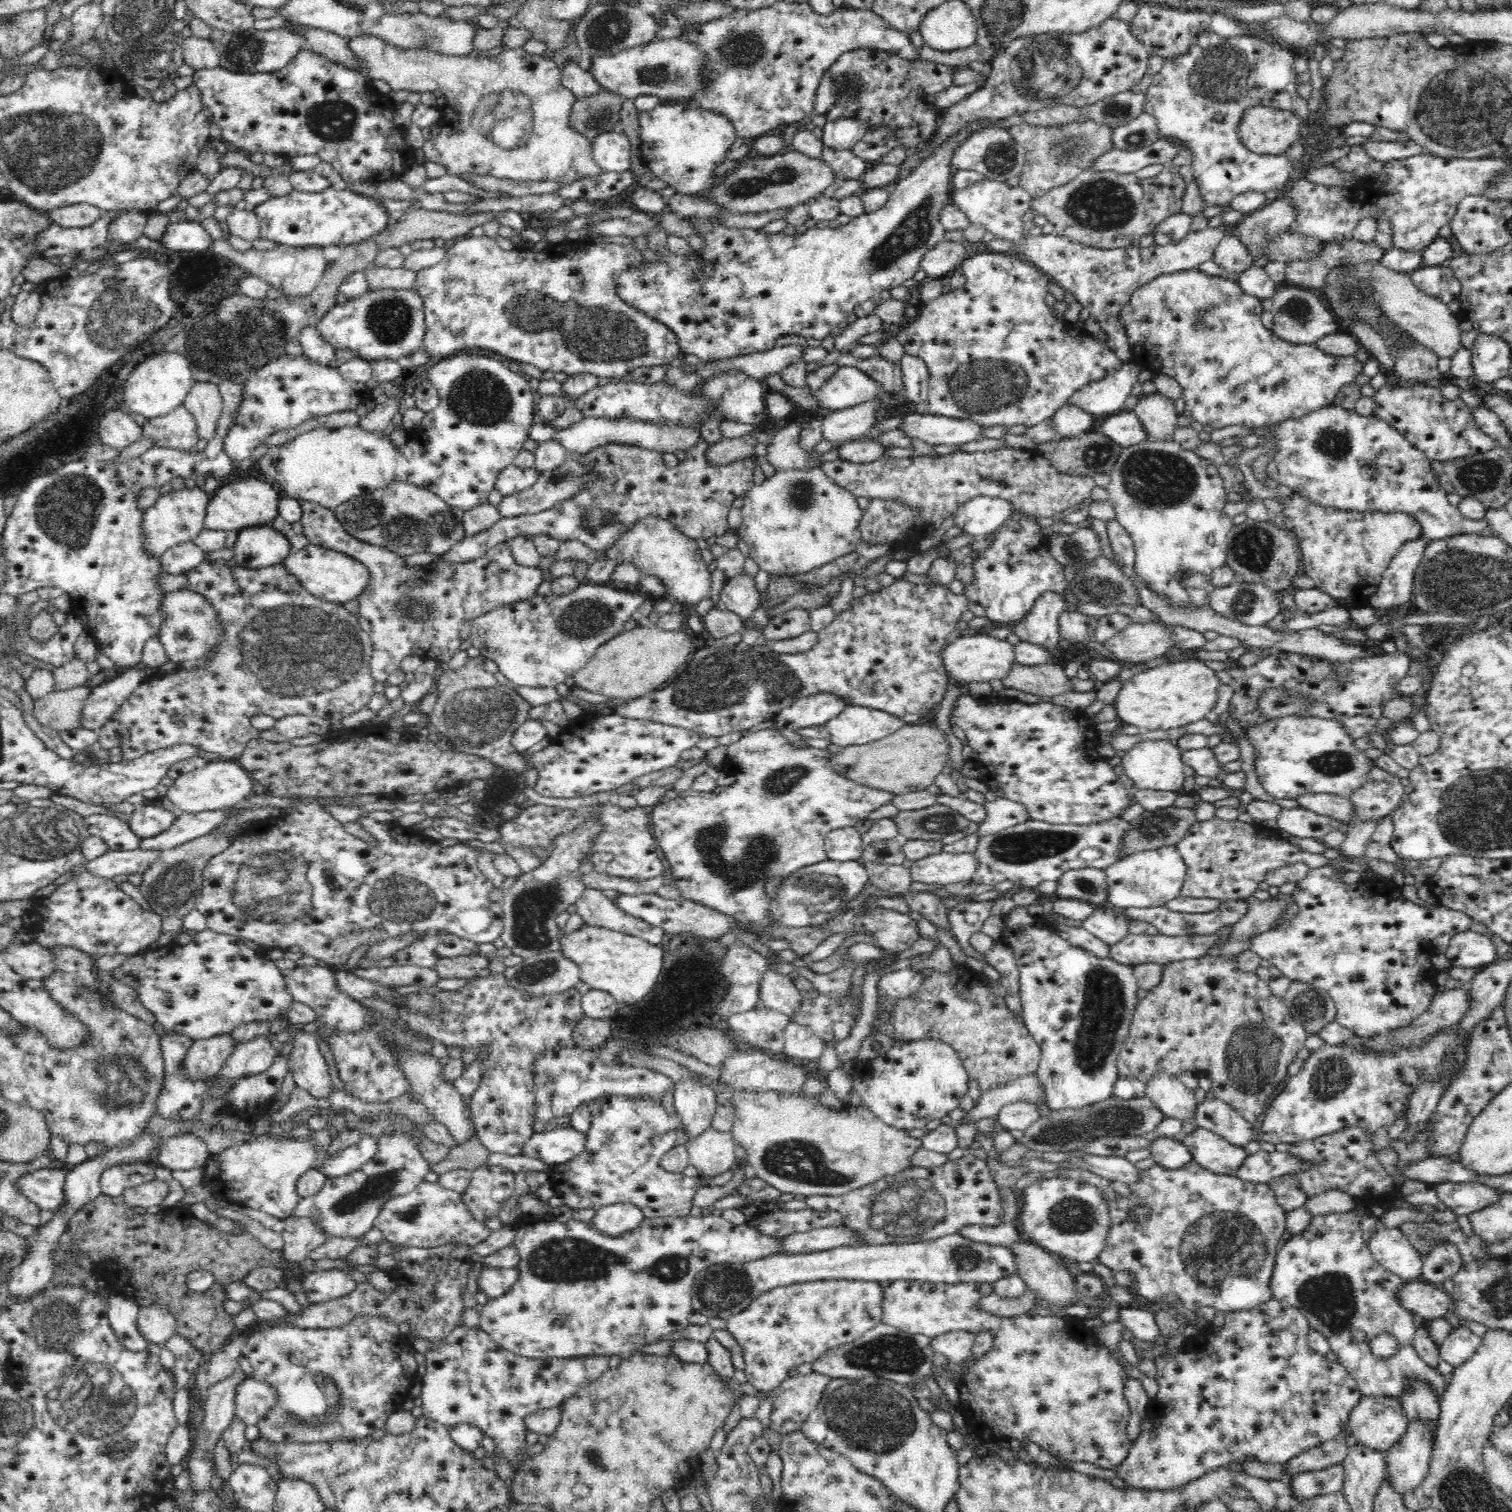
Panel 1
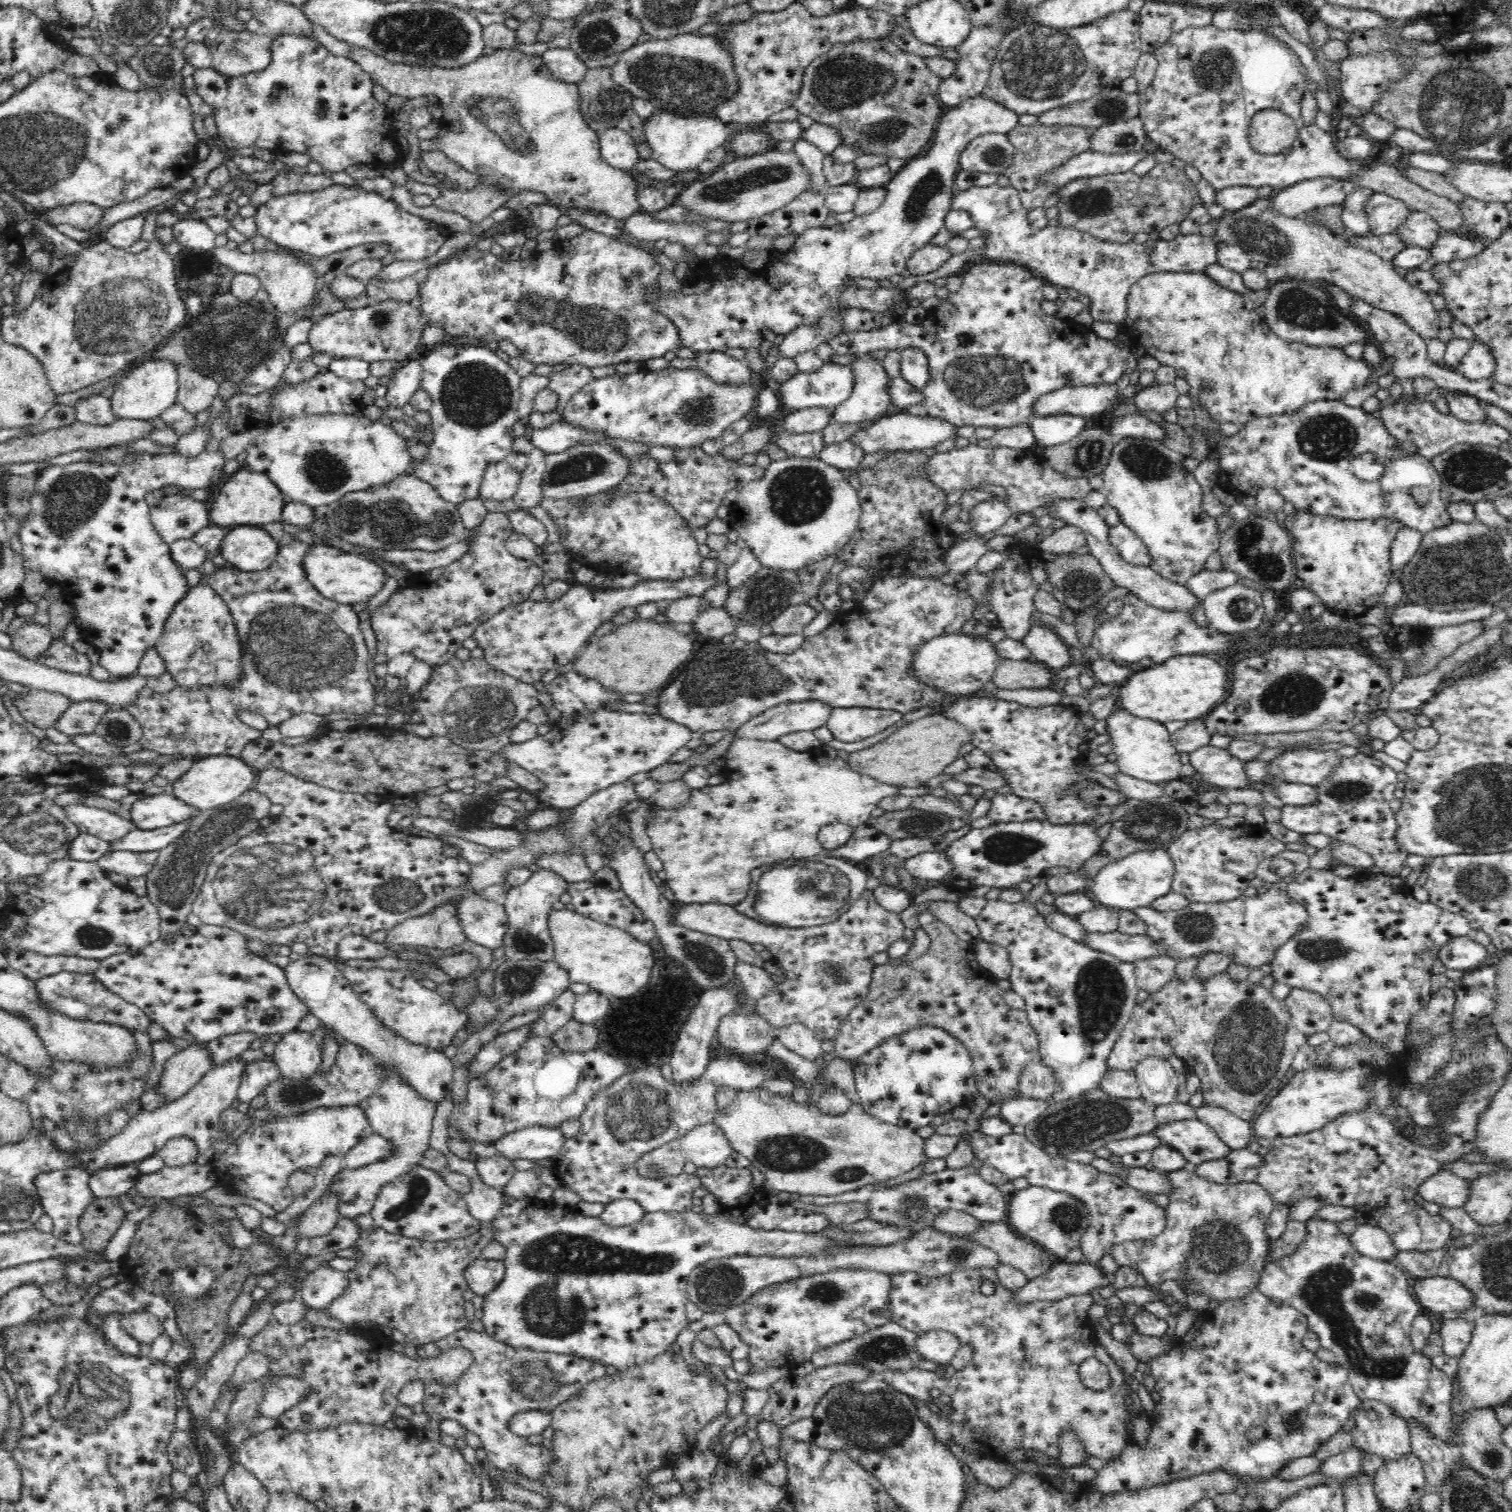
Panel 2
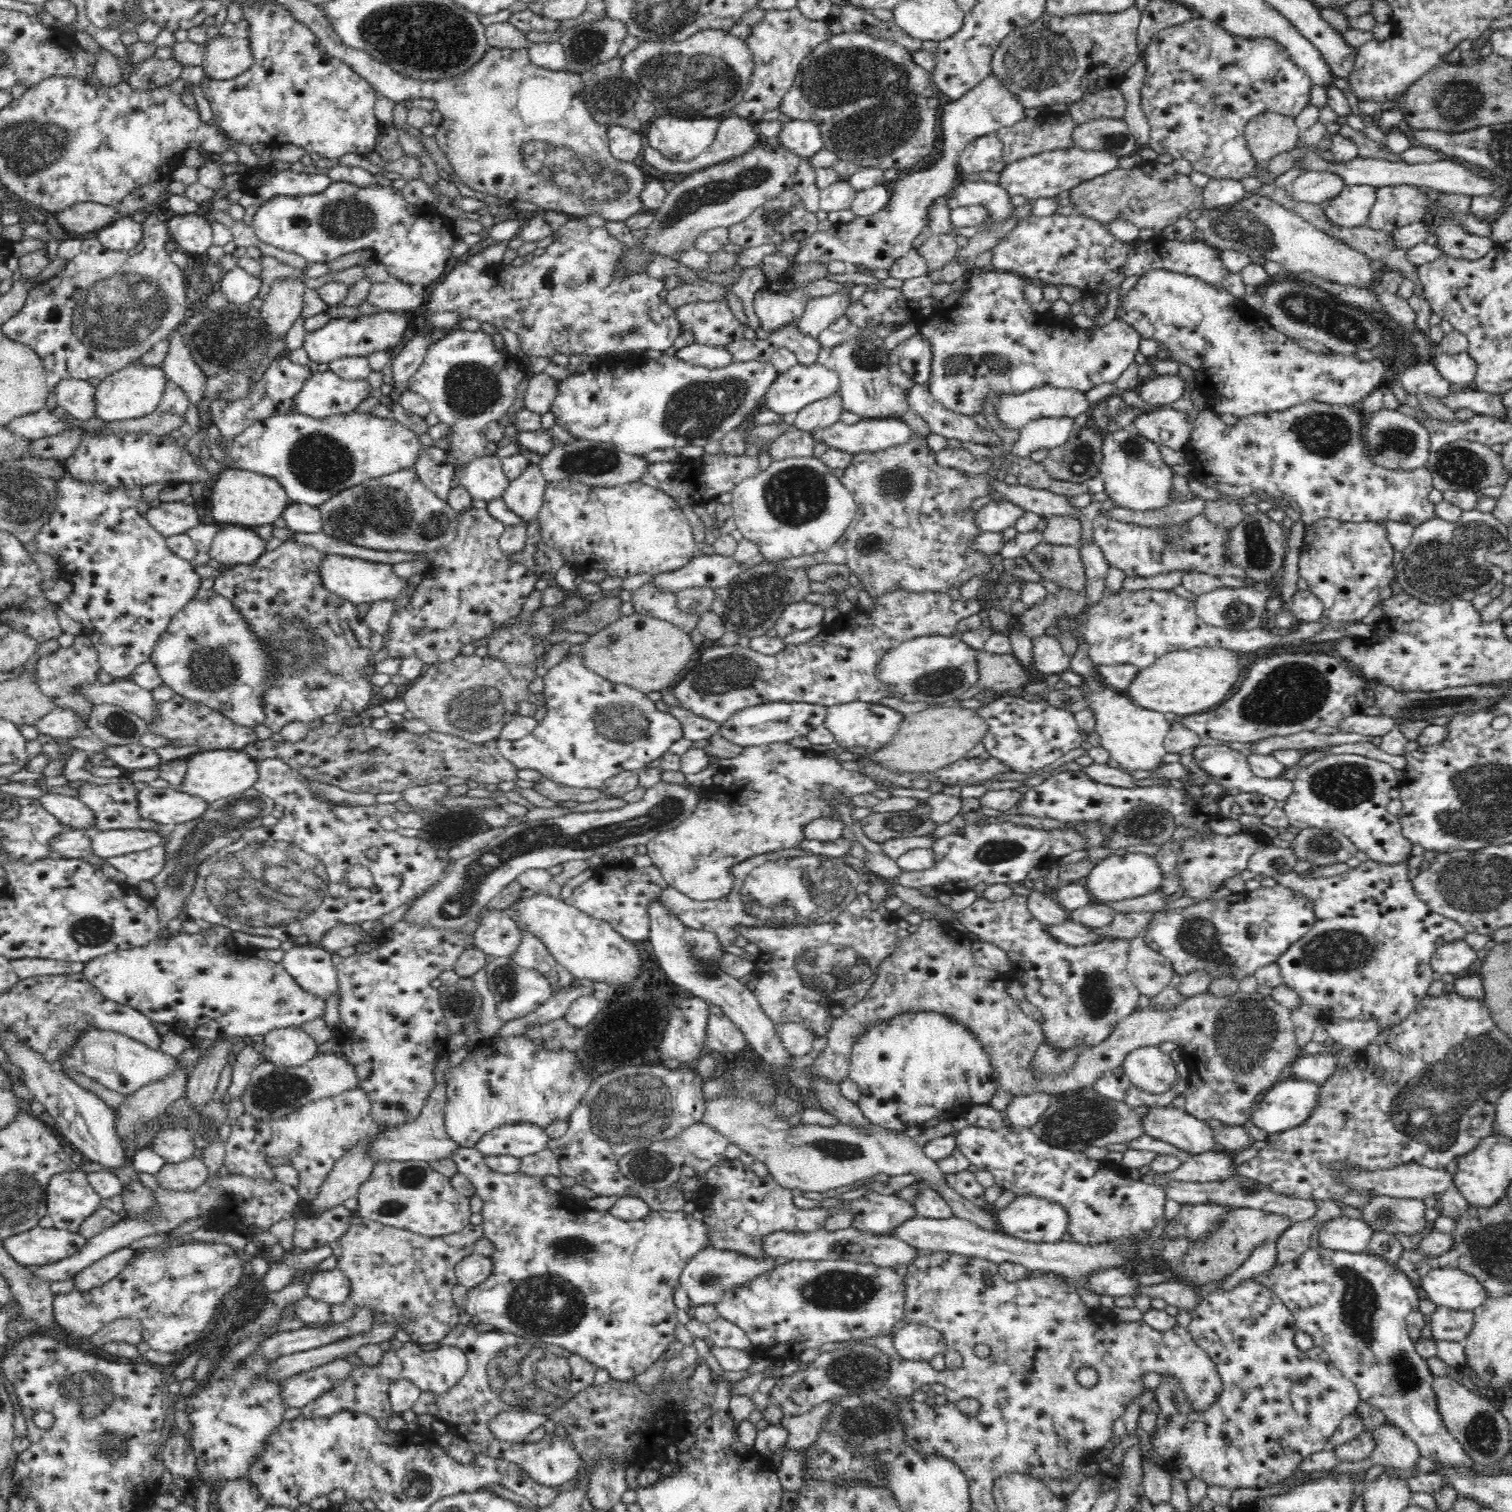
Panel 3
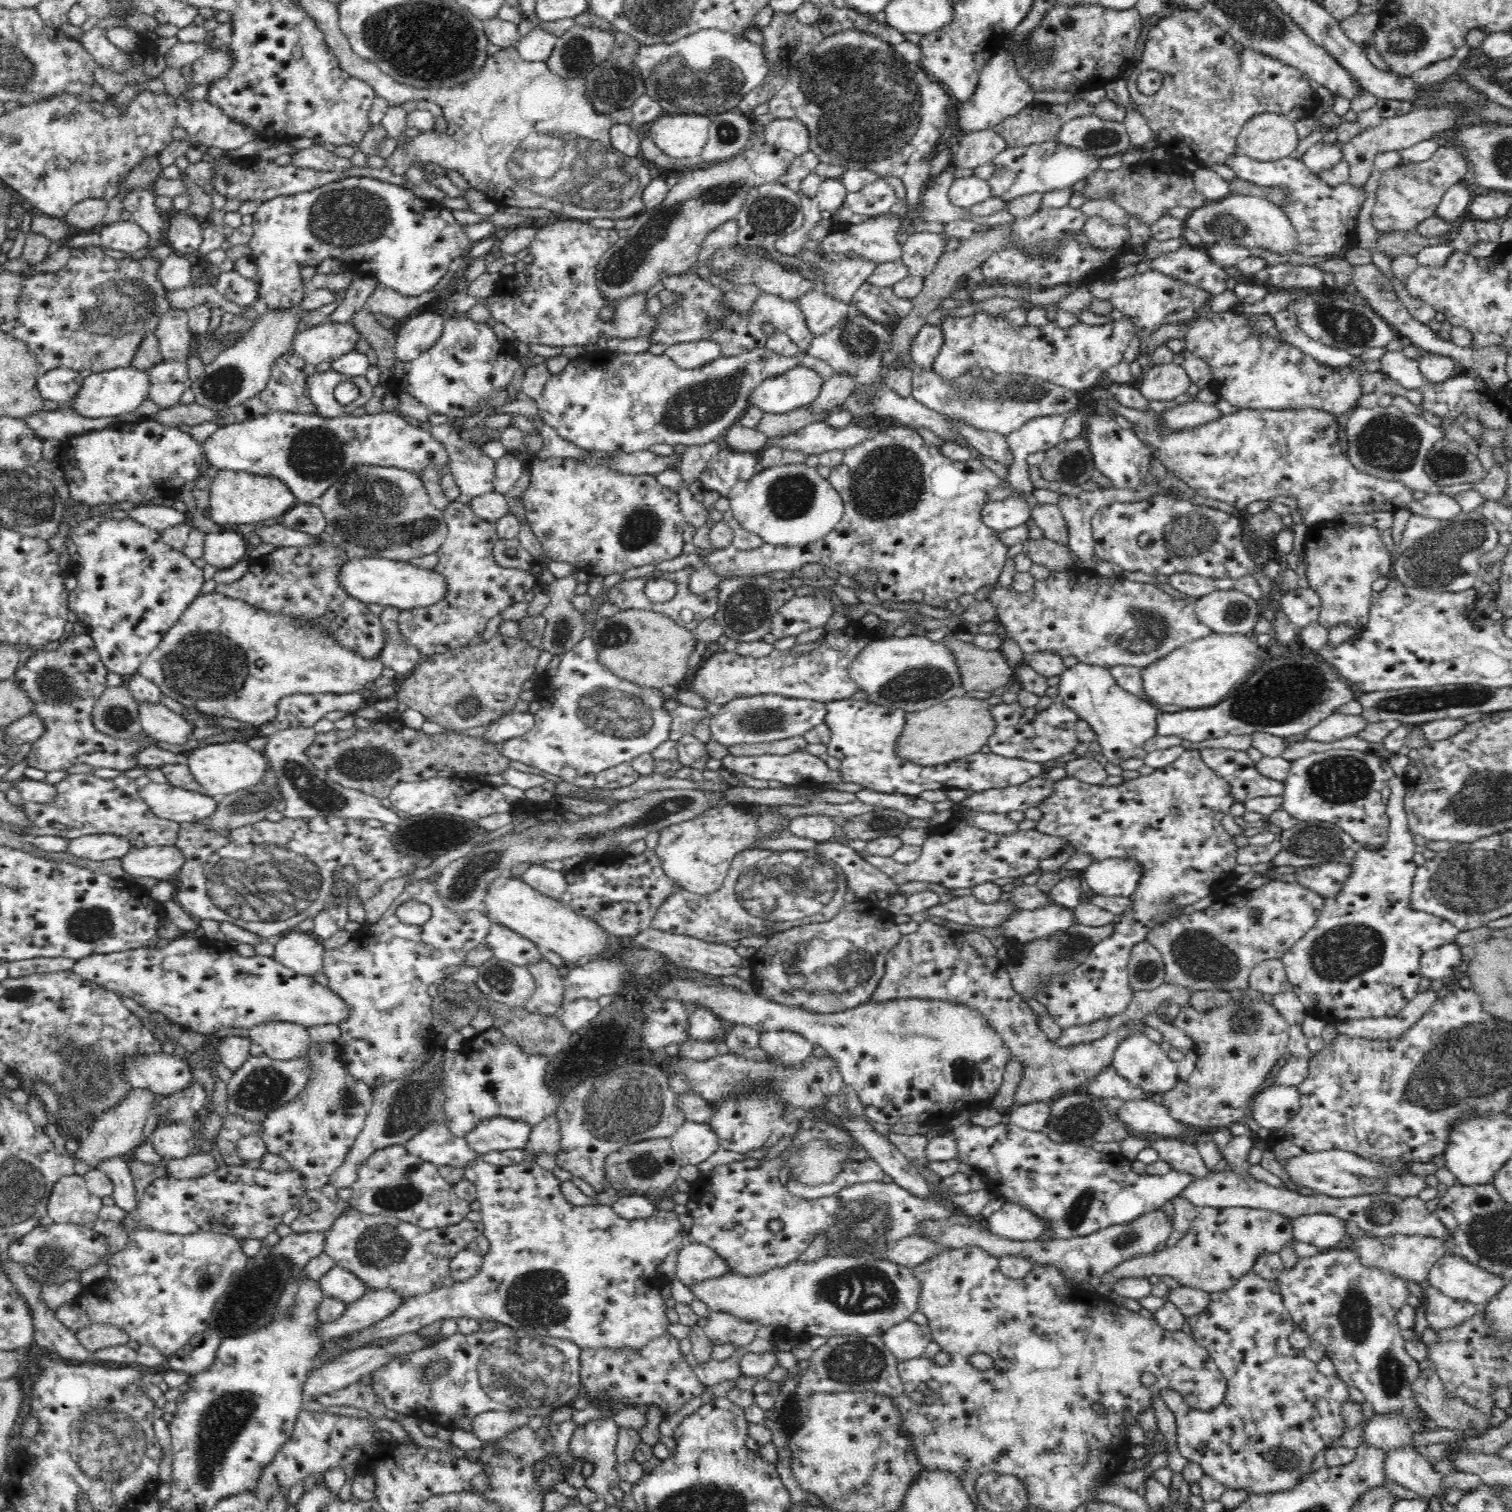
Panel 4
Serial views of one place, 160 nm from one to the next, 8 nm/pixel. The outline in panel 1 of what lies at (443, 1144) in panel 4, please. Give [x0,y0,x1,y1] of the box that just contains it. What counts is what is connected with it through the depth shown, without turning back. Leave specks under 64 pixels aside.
[320,1134,379,1177]

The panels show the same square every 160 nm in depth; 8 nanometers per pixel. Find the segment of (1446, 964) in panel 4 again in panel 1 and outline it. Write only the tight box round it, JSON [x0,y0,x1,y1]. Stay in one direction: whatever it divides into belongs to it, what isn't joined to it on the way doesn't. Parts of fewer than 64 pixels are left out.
[1445,930,1496,970]

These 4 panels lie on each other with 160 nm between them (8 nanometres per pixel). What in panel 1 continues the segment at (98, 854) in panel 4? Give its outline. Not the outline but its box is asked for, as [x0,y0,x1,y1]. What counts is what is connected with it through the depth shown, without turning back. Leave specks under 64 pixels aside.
[138,809,227,850]

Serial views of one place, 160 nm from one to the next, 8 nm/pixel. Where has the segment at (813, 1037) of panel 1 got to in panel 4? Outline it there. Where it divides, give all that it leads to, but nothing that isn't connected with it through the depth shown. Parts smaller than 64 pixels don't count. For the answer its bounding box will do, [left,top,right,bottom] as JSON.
[759,1032,814,1071]

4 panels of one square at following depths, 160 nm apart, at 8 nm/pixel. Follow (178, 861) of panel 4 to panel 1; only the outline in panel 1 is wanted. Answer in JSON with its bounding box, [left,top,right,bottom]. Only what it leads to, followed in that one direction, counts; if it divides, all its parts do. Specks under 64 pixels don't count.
[85,850,160,879]

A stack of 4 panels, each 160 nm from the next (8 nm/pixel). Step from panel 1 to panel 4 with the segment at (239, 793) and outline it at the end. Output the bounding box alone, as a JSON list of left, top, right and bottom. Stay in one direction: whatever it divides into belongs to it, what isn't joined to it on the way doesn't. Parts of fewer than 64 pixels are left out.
[187,739,268,798]

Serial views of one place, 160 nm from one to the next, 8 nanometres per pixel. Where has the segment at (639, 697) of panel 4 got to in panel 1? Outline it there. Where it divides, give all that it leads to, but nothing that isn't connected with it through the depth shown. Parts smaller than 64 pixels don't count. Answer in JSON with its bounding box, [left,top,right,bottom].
[521,711,701,798]

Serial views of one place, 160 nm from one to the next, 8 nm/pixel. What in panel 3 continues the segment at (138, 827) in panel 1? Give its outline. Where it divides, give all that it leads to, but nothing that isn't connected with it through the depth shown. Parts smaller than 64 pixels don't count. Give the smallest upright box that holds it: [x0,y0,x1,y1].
[139,786,209,826]

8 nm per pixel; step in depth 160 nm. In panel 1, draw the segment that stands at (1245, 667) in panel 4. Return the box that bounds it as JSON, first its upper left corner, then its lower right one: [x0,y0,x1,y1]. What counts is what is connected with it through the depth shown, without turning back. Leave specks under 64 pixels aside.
[1114,659,1220,730]

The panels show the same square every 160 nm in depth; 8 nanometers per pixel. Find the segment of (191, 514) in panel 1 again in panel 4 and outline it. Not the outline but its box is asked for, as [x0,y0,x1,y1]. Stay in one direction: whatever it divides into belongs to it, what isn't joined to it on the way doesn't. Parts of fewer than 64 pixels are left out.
[128,506,185,531]

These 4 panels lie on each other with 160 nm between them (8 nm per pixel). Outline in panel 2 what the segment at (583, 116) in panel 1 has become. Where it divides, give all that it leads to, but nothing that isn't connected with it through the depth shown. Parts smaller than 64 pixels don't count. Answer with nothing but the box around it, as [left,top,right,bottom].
[578,66,635,129]

